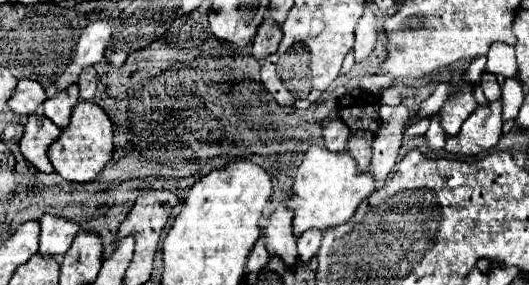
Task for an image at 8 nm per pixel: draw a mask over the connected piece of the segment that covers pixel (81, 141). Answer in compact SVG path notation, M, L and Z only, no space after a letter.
M79 100L75 104L75 110L71 110L71 122L67 130L61 130L57 142L51 144L49 160L65 180L89 182L111 160L111 152L113 152L113 124L107 118L105 110L93 100L91 102Z

